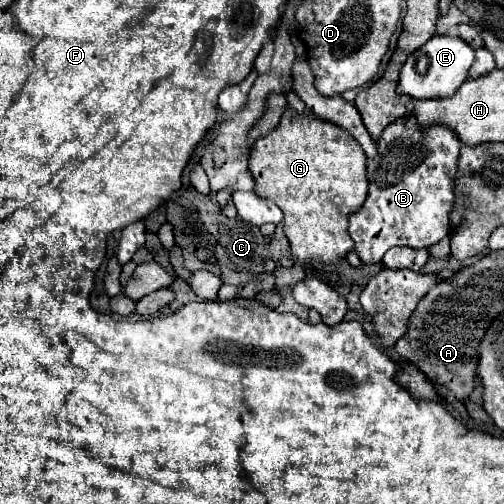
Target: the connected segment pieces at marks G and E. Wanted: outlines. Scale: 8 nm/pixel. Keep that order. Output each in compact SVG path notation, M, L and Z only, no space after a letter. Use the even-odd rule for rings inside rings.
M285 108L285 114L275 132L261 136L255 142L249 160L251 174L255 178L255 194L275 202L285 218L285 236L291 244L291 256L295 260L307 262L317 260L325 264L337 264L347 258L347 252L353 250L353 240L347 232L347 220L351 212L357 212L361 204L367 200L369 180L367 180L367 158L353 136L343 132L343 128L327 124L325 120L315 118L313 112L305 110L305 114L297 116L295 112Z
M435 34L421 48L417 48L401 68L397 92L407 94L415 100L433 100L433 98L451 98L463 80L469 76L469 68L473 64L475 50L469 48L467 42L459 40L459 36L439 36Z

